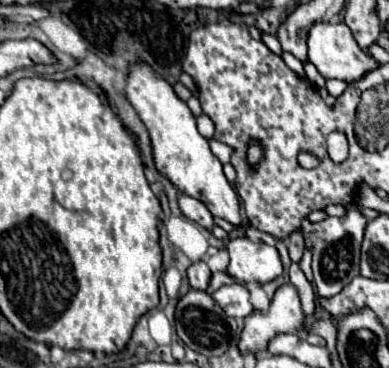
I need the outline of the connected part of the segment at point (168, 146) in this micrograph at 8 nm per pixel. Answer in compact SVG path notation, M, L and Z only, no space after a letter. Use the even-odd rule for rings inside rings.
M134 65L126 79L126 95L148 129L158 173L164 175L182 195L202 201L214 217L226 219L232 225L240 225L242 217L238 195L224 177L222 163L212 155L208 139L198 133L196 117L188 105L176 97L174 89L160 77L154 77L150 65Z

